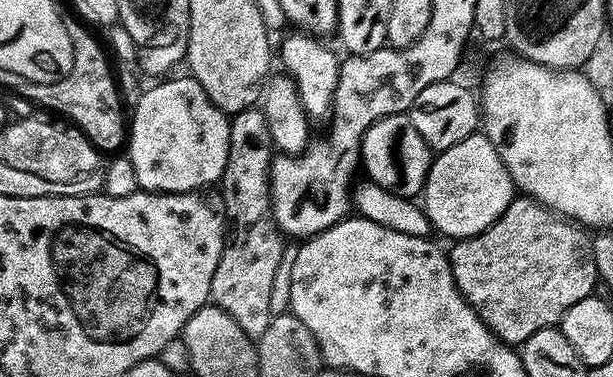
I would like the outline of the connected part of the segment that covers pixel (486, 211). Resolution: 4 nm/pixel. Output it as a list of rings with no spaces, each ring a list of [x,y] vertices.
[[[476,131],[432,160],[421,194],[421,208],[438,232],[440,229],[450,239],[462,239],[488,229],[516,195],[515,184],[501,155],[497,155],[497,147],[493,147],[486,133]]]

